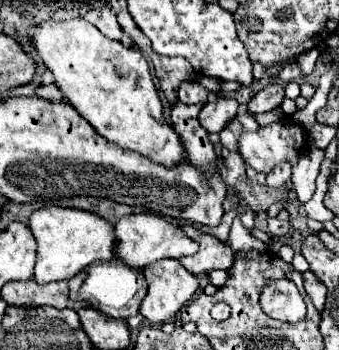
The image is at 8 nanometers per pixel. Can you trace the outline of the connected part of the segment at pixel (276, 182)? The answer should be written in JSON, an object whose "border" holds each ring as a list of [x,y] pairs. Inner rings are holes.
{"border":[[[279,163],[271,173],[267,173],[267,185],[281,189],[291,185],[291,165],[289,163]]]}

